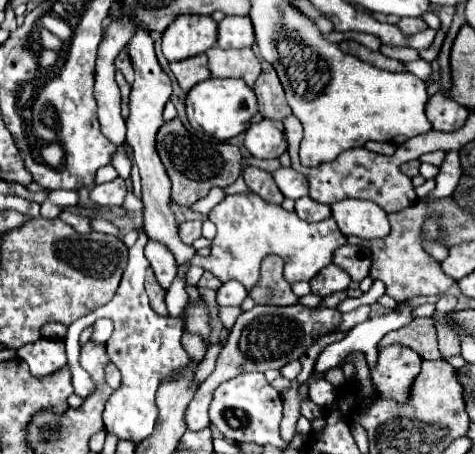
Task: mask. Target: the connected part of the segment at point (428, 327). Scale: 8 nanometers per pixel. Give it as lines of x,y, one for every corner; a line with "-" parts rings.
432,317
414,319
410,325
396,329
382,337
378,347
388,345
404,345
414,349
422,359
440,359
438,343
436,343
436,331
432,325

